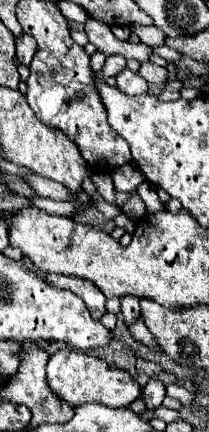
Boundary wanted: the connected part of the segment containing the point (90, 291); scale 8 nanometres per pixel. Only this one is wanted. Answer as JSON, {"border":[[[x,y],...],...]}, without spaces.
{"border":[[[47,274],[47,282],[51,286],[65,288],[65,290],[71,290],[73,294],[77,294],[87,304],[93,320],[99,320],[107,312],[103,292],[89,280],[83,280],[77,276],[65,276],[65,274]]]}

